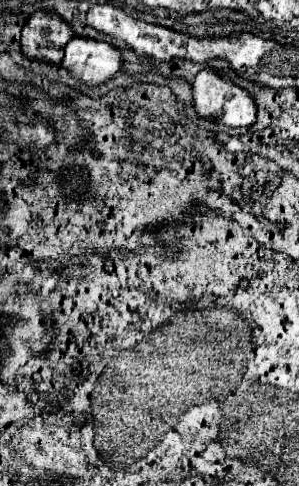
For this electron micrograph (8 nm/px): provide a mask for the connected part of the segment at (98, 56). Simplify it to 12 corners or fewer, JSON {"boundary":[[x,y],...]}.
{"boundary":[[75,37],[61,65],[87,87],[119,71],[121,51]]}

